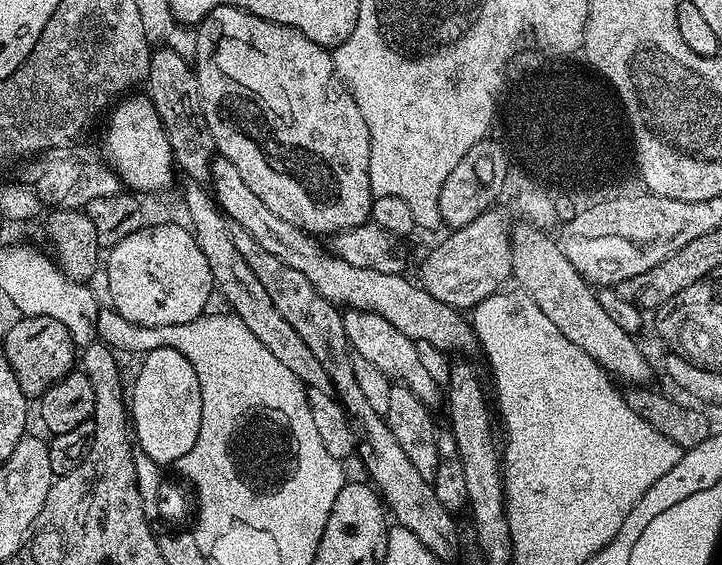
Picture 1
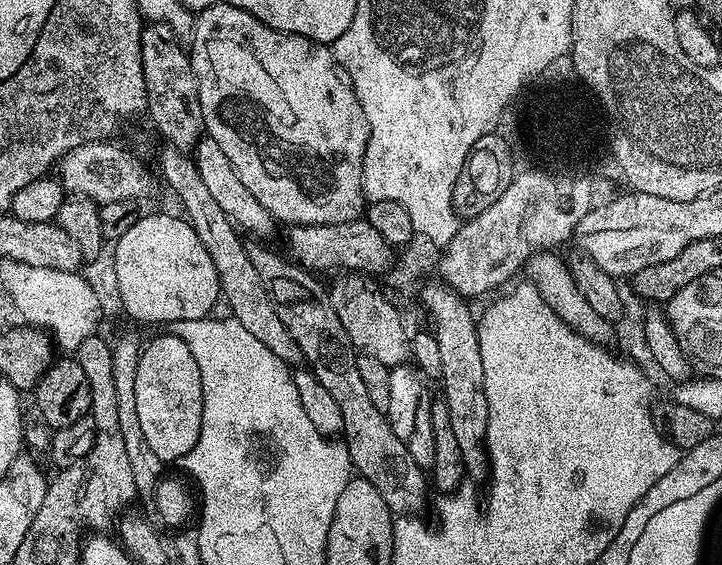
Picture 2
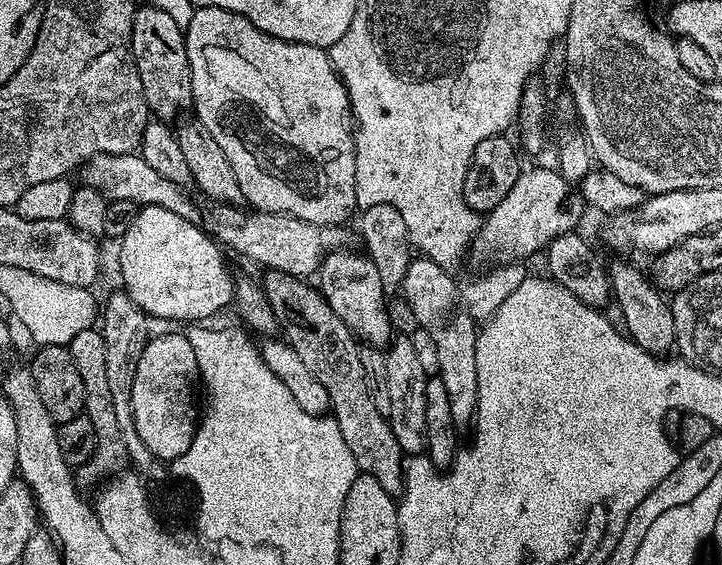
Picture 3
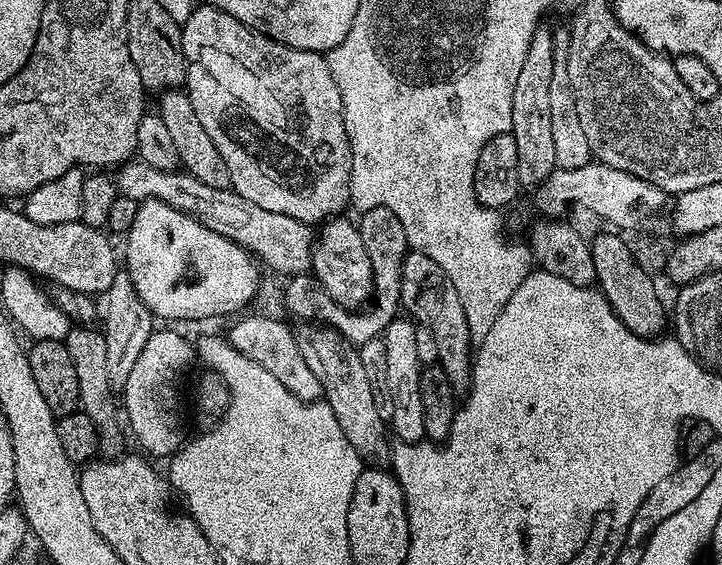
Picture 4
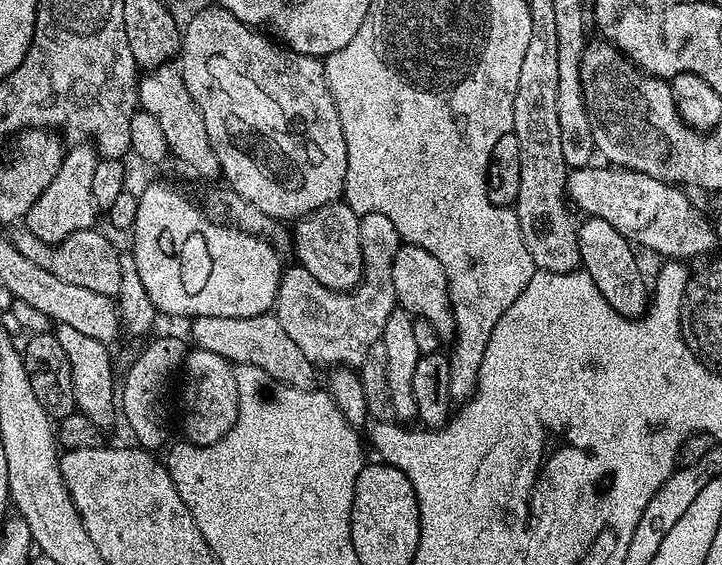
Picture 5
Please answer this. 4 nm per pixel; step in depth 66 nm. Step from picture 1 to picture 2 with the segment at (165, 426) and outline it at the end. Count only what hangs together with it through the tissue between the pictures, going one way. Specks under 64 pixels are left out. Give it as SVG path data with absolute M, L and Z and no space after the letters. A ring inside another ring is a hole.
M165 334L141 347L134 395L139 425L147 445L163 462L183 461L200 437L204 395L198 362L194 362L194 354L190 354L190 346L186 346L182 338Z

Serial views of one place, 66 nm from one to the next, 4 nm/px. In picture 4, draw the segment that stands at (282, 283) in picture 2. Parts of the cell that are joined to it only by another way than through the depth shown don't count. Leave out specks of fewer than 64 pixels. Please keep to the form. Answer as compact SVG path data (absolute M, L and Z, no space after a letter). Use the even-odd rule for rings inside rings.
M300 326L294 335L302 358L306 358L306 366L310 366L322 386L323 403L334 410L334 418L338 418L338 426L342 426L346 442L354 446L365 465L387 465L390 460L390 432L386 421L378 414L378 406L374 406L374 393L370 390L357 345L349 343L339 332L327 326Z

